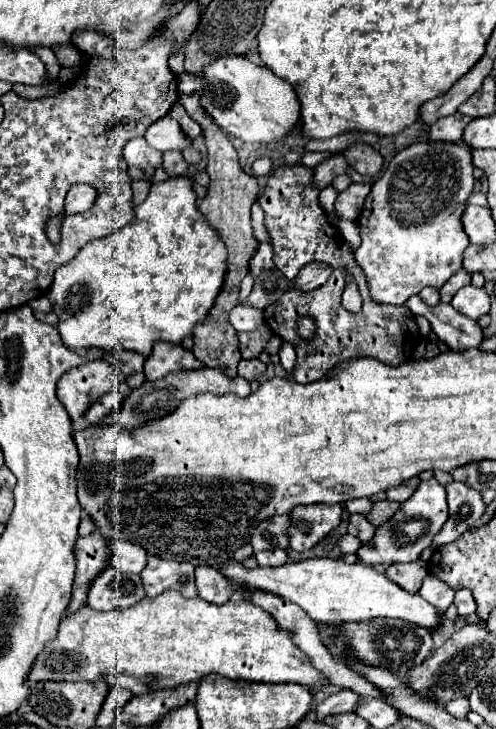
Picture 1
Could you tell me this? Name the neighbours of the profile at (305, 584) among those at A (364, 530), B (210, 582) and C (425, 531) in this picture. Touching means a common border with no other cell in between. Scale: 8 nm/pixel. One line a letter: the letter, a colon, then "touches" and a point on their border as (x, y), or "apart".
A: apart
B: touches (227, 578)
C: touches (366, 563)

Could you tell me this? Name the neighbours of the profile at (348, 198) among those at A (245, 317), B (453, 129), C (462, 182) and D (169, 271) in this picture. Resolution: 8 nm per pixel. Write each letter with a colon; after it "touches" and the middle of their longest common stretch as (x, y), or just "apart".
A: apart
B: apart
C: touches (364, 200)
D: apart

